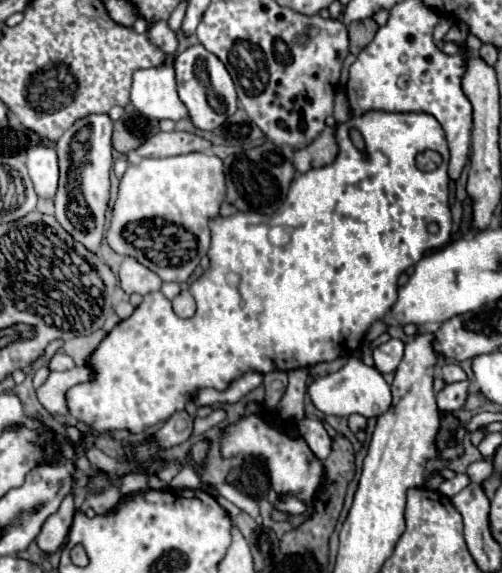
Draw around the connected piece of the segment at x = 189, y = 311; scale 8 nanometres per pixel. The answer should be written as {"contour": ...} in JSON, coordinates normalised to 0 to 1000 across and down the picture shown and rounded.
{"contour":[[[363,506],[347,524],[343,524],[343,534],[347,534],[347,545],[359,551],[359,555],[382,555],[390,548],[390,524],[386,517],[375,510],[375,506]]]}

